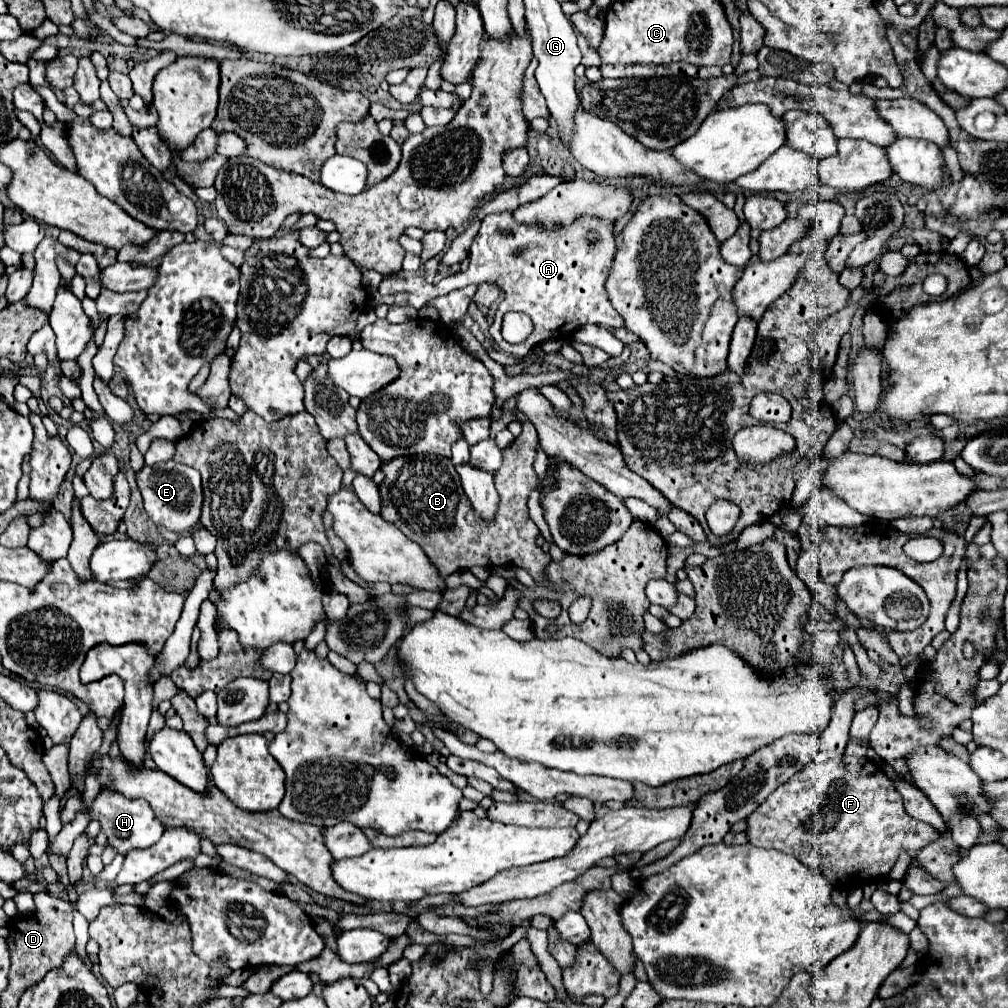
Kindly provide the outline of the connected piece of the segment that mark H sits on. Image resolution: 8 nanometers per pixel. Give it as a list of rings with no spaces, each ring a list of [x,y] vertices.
[[[106,787],[100,789],[100,793],[96,795],[96,799],[92,801],[90,807],[86,807],[82,795],[70,793],[66,797],[66,805],[60,811],[60,821],[70,823],[78,813],[86,813],[90,819],[100,821],[100,831],[106,835],[108,845],[114,847],[118,855],[126,855],[130,849],[146,849],[150,845],[154,845],[160,839],[160,835],[164,833],[164,825],[154,817],[154,811],[150,809],[150,805],[146,805],[146,801],[126,799]]]

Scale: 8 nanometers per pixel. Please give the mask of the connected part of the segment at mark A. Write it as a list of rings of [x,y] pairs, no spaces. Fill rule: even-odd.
[[[510,211],[502,215],[486,215],[470,247],[470,265],[466,271],[448,275],[440,283],[428,283],[422,275],[398,275],[382,279],[378,293],[392,295],[398,291],[408,291],[410,305],[422,309],[422,305],[432,297],[446,295],[470,284],[494,281],[506,297],[494,315],[490,335],[500,351],[512,357],[522,357],[538,343],[548,339],[566,339],[586,323],[614,329],[624,327],[624,319],[612,307],[606,293],[606,279],[612,271],[612,261],[616,255],[612,227],[614,225],[610,225],[610,221],[586,217],[586,221],[576,221],[570,229],[542,233],[538,229],[526,229],[526,225],[514,225]],[[508,311],[522,311],[534,323],[530,337],[518,345],[506,343],[500,335],[502,317]]]

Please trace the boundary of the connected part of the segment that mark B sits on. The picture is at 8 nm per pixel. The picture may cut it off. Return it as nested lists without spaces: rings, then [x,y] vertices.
[[[522,421],[522,433],[504,451],[504,463],[496,477],[496,491],[500,493],[502,505],[494,525],[486,525],[486,521],[476,519],[452,461],[438,455],[408,455],[382,463],[386,477],[380,483],[380,515],[388,523],[396,525],[404,535],[412,537],[444,579],[454,571],[470,569],[472,565],[516,565],[524,567],[534,581],[542,583],[542,579],[548,577],[546,567],[550,563],[550,555],[536,545],[540,529],[528,515],[530,493],[540,485],[540,477],[534,473],[538,445],[540,439],[534,425],[530,421]]]

